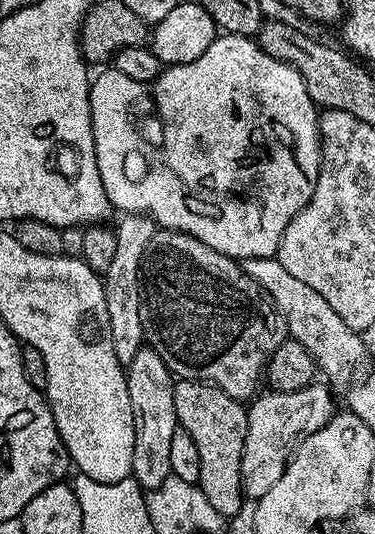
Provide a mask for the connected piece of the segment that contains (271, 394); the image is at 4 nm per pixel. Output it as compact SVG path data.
M313 382L305 388L293 392L265 391L257 395L247 405L248 425L246 426L246 446L242 456L242 476L245 497L249 501L261 500L282 478L293 451L304 437L314 434L314 430L322 430L326 422L334 415L332 409L332 392L324 384Z

